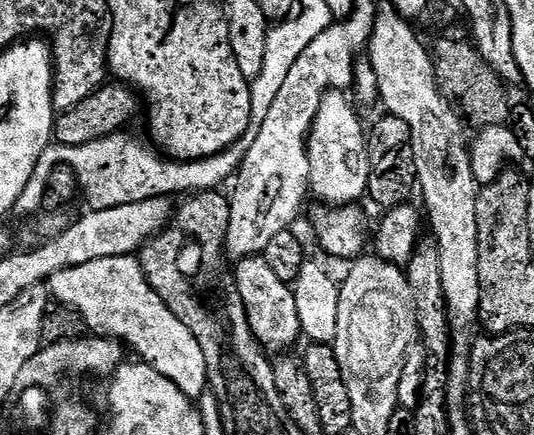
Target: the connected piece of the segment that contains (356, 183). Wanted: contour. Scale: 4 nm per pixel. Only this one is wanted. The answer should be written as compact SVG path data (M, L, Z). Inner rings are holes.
M330 90L323 98L308 135L310 190L332 206L348 206L364 198L371 179L367 137L355 115L352 100L342 90Z

